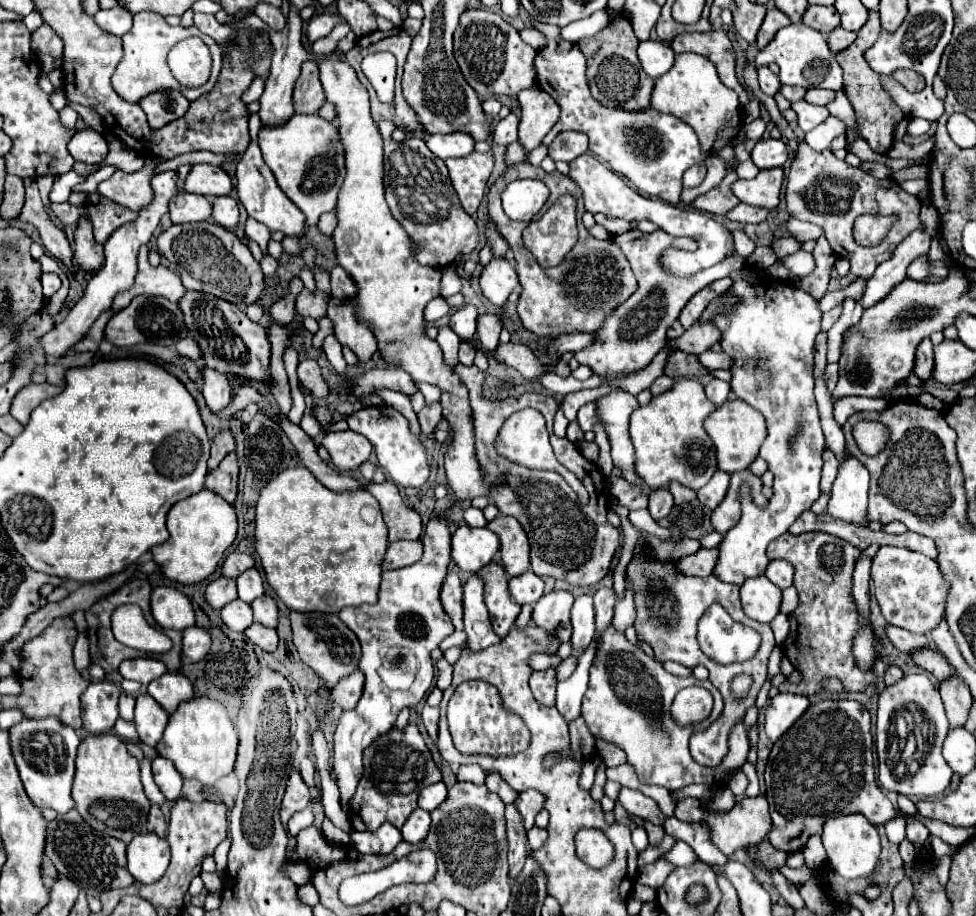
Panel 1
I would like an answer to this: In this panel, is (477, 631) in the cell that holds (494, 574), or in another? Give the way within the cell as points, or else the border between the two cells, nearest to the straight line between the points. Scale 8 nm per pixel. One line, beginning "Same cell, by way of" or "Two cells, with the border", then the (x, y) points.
Two cells, with the border (480, 573), (481, 576), (485, 579), (484, 601), (489, 613), (489, 618), (493, 630), (496, 632), (496, 635), (498, 635), (498, 637), (502, 638)

